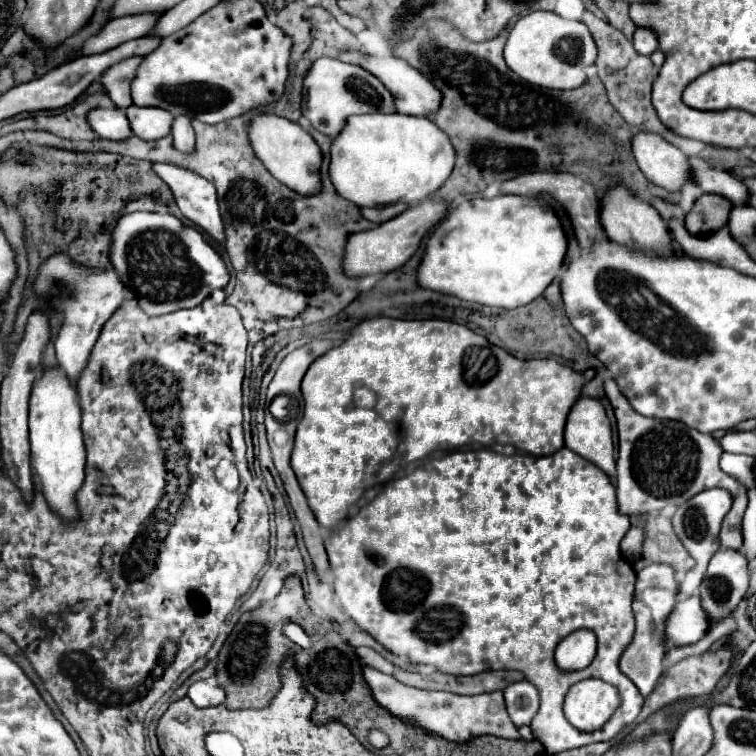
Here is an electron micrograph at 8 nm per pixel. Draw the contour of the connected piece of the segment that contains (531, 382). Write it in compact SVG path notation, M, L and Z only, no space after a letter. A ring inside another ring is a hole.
M389 317L367 319L355 327L355 331L351 333L349 339L345 339L339 347L327 351L323 357L315 359L311 363L311 367L307 369L303 383L301 383L301 393L305 399L305 413L297 427L295 447L291 453L291 467L297 475L297 481L305 493L307 503L309 503L315 519L319 521L319 525L333 529L339 521L343 521L347 517L349 507L359 501L359 497L365 493L365 489L391 481L399 469L405 469L409 463L415 463L437 449L471 445L471 443L479 443L479 445L511 443L515 449L523 449L531 455L551 455L551 453L559 451L563 447L563 429L565 429L567 415L569 415L573 403L579 399L585 381L587 381L587 373L573 371L571 367L565 367L565 365L557 363L555 359L521 361L521 359L509 355L507 351L503 351L501 347L489 343L483 335L477 335L471 329L467 329L459 323L453 323L453 321L443 321L443 319L405 321L405 319L389 319Z

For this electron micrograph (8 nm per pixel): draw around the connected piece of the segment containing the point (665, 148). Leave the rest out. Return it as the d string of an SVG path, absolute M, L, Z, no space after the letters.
M635 131L633 139L631 139L631 147L633 147L633 155L635 155L639 169L655 185L659 185L667 191L679 191L683 187L683 183L691 181L691 163L687 159L687 155L681 149L677 149L675 145L671 145L669 141L665 141L661 135L649 133L649 131Z

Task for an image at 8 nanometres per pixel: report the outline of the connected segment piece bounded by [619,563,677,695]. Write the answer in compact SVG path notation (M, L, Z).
M651 563L637 573L635 597L633 597L633 615L637 627L635 627L633 641L627 645L627 649L619 659L619 669L635 683L641 695L651 693L651 689L655 689L663 673L661 661L667 649L663 645L663 617L667 617L667 611L673 609L675 599L677 599L677 579L675 579L675 571L669 565Z

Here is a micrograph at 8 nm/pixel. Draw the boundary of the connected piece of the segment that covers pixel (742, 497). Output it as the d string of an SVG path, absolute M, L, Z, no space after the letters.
M739 493L737 499L733 501L731 511L725 515L723 519L723 527L721 527L721 547L723 549L735 549L739 551L743 545L743 537L741 537L741 519L747 507L747 493Z

